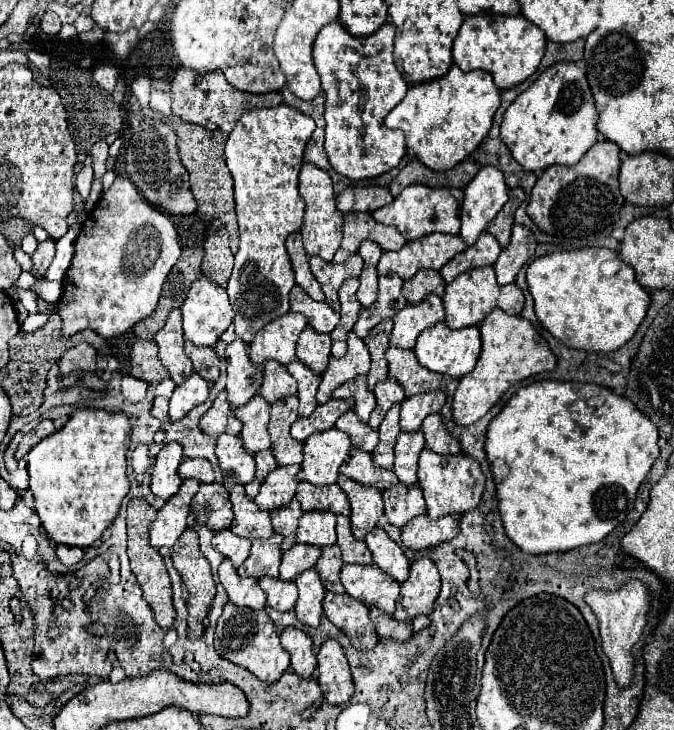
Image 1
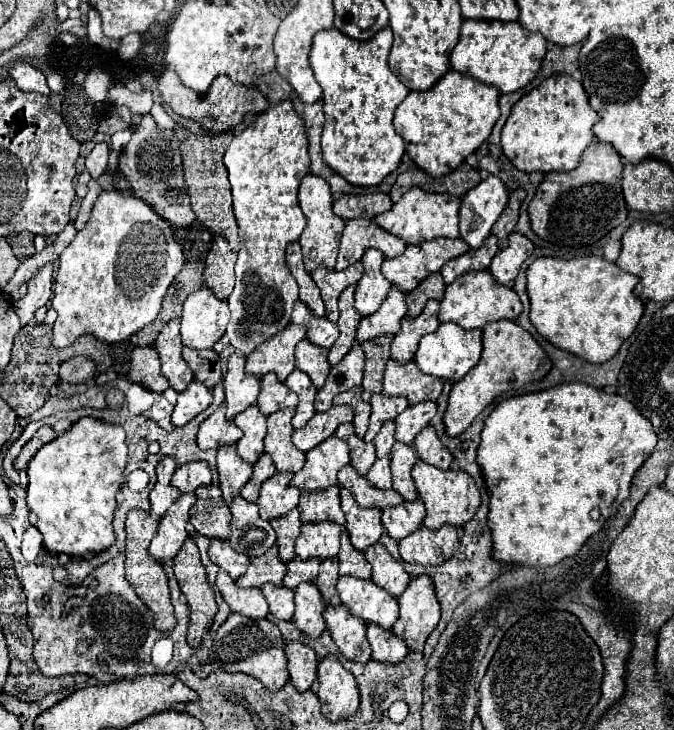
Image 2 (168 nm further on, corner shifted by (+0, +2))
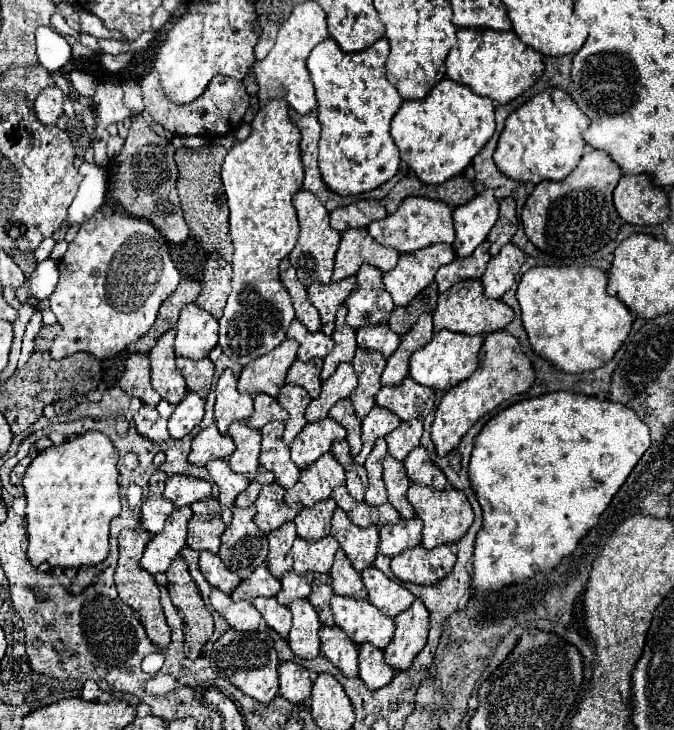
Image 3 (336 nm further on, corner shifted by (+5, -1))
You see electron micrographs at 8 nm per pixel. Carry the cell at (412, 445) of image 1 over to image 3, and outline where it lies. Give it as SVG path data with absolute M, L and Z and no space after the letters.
M390 454L384 458L384 484L388 490L388 502L398 510L398 514L404 520L410 520L414 516L414 508L410 506L410 502L406 498L410 480L406 476L404 464L394 460Z

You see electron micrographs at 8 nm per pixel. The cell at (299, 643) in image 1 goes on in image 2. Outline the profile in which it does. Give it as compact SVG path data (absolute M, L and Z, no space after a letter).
M289 641L285 645L285 655L289 659L287 665L289 679L297 687L297 691L311 689L311 683L317 677L317 663L319 663L315 651L301 641Z

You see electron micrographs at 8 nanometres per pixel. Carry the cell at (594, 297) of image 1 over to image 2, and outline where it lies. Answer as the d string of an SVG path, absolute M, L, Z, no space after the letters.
M583 255L583 257L573 257L573 259L539 257L527 269L531 323L555 347L565 349L591 363L603 363L619 351L621 343L635 331L643 315L643 301L633 293L637 281L639 277L625 273L615 263L605 261L603 257L597 257L597 255Z

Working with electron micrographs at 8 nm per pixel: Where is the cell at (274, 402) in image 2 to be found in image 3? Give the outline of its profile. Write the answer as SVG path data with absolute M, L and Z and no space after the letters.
M256 394L254 396L254 414L248 420L248 426L254 430L260 430L262 426L266 426L272 420L280 420L286 422L288 414L286 410L278 404L278 400L274 400L272 396L266 394Z

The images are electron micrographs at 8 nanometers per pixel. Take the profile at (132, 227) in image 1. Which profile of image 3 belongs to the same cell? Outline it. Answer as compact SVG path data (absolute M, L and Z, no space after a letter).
M96 212L86 224L80 226L58 268L60 282L56 292L50 296L50 310L56 314L58 324L62 326L62 332L50 350L54 360L62 360L74 352L88 352L98 360L114 358L120 350L142 338L152 328L160 304L180 284L180 272L170 260L164 236L146 220L126 214L104 216L102 212Z

